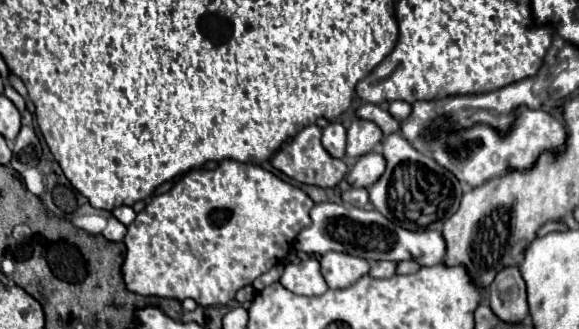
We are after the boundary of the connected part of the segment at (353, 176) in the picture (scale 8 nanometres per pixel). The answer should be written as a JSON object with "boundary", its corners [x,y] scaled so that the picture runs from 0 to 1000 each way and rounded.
{"boundary":[[[639,459],[636,471],[625,471],[618,483],[618,495],[604,514],[604,526],[598,532],[598,550],[608,568],[639,568],[642,556],[649,556],[649,544],[656,544],[656,532],[663,526],[663,477],[660,465],[646,465]]]}

